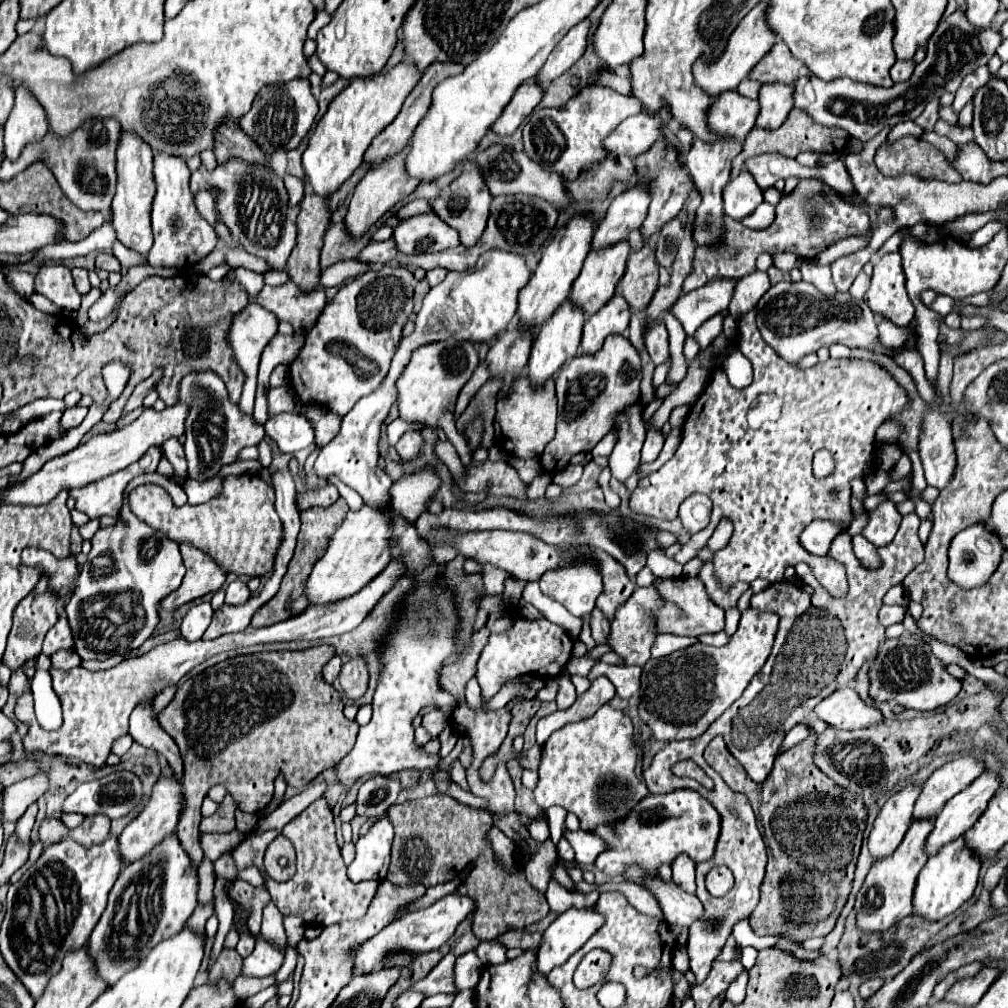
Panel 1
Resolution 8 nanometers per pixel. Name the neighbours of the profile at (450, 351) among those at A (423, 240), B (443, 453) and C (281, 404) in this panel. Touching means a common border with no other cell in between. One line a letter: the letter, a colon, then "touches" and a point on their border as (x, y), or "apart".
A: apart
B: touches (456, 451)
C: apart

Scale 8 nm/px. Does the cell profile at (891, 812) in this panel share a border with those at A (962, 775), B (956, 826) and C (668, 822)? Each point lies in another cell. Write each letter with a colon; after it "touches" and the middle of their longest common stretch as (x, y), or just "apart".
A: touches (916, 801)
B: apart
C: apart

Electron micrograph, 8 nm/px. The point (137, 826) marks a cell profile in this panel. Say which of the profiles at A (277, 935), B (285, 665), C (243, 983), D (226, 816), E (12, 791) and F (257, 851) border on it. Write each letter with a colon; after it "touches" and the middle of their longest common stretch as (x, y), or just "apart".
A: apart
B: touches (182, 807)
C: apart
D: apart
E: apart
F: apart

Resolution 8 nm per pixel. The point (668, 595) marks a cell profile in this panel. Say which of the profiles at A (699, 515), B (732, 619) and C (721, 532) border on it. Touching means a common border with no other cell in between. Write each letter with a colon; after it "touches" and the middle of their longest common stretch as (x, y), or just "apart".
A: apart
B: touches (724, 620)
C: apart

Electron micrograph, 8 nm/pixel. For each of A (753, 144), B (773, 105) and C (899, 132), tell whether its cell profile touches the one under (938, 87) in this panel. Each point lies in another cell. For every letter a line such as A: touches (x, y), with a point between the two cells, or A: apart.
A: touches (821, 122)
B: touches (794, 94)
C: touches (902, 121)

